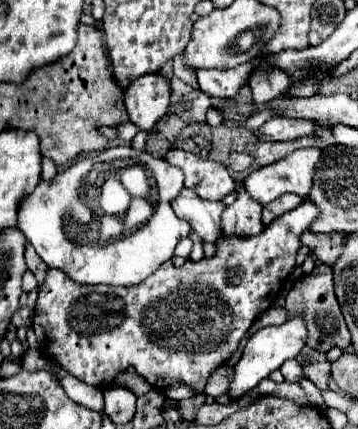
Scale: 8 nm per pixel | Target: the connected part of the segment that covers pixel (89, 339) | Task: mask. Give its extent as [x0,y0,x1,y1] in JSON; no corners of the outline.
[33,201,319,395]

